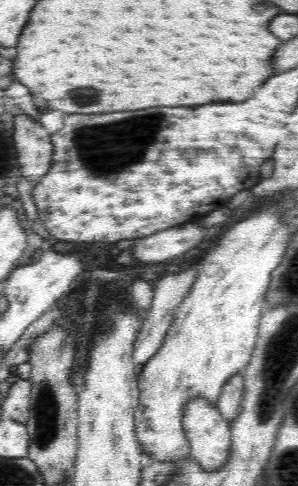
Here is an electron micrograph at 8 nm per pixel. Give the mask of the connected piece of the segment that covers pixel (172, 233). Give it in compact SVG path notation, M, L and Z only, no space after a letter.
M196 220L178 225L176 228L156 232L148 238L140 238L134 244L134 258L150 264L176 258L188 252L190 248L198 246L206 230L206 227Z

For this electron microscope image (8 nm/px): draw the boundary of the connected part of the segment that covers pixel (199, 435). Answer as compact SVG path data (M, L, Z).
M192 398L184 407L182 426L191 444L192 458L202 469L219 469L230 456L231 430L218 407Z

